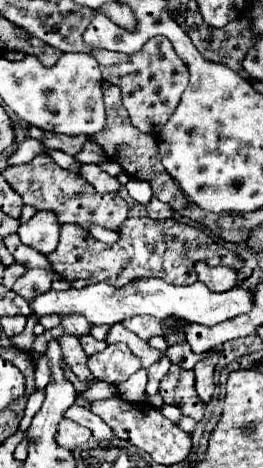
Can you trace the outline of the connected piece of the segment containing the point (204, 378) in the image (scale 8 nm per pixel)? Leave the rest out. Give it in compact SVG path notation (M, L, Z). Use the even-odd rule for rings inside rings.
M211 353L193 367L193 371L195 371L195 387L197 387L197 393L199 393L203 403L209 403L211 397L213 397L213 389L215 389L213 369L217 365L217 359L219 359L219 353Z

